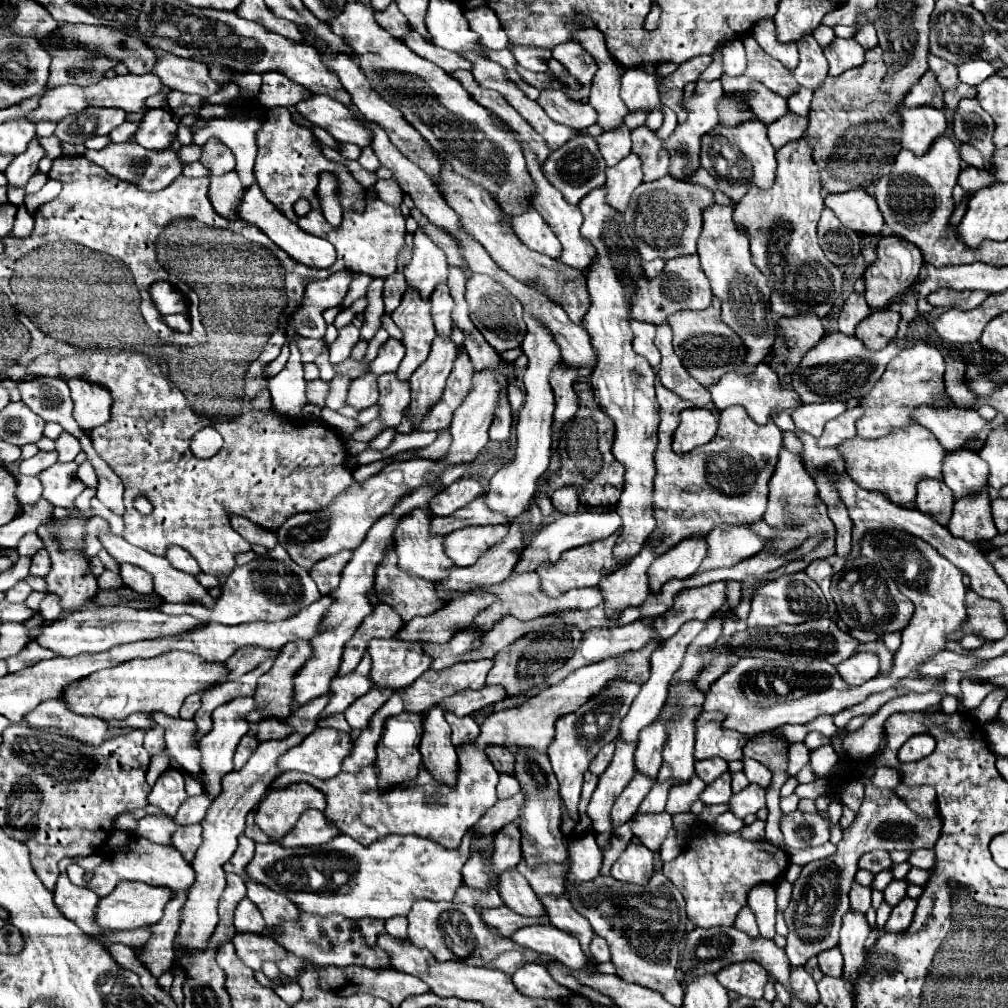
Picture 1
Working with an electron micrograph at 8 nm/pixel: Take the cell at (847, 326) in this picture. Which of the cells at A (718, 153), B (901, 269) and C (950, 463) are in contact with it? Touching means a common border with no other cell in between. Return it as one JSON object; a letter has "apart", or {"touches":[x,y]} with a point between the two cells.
{"A":"apart","B":{"touches":[868,303]},"C":"apart"}

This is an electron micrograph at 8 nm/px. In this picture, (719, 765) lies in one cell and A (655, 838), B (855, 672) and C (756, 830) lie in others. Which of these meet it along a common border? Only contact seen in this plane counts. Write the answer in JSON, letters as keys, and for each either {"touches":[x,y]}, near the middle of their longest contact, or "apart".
{"A":"apart","B":"apart","C":"apart"}

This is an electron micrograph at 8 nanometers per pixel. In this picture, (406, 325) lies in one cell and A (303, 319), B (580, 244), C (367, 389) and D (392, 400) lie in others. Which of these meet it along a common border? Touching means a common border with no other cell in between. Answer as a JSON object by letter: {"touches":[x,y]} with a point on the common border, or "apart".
{"A":"apart","B":"apart","C":"apart","D":{"touches":[398,378]}}

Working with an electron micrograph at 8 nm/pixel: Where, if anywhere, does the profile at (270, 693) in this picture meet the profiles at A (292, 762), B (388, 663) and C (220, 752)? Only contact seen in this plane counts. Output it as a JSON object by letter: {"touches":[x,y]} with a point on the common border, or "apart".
{"A":"apart","B":"apart","C":{"touches":[254,702]}}

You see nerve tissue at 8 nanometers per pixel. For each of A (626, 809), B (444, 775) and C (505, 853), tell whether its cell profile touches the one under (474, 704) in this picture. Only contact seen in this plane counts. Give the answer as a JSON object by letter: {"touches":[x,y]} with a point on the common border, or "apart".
{"A":"apart","B":{"touches":[440,708]},"C":"apart"}

